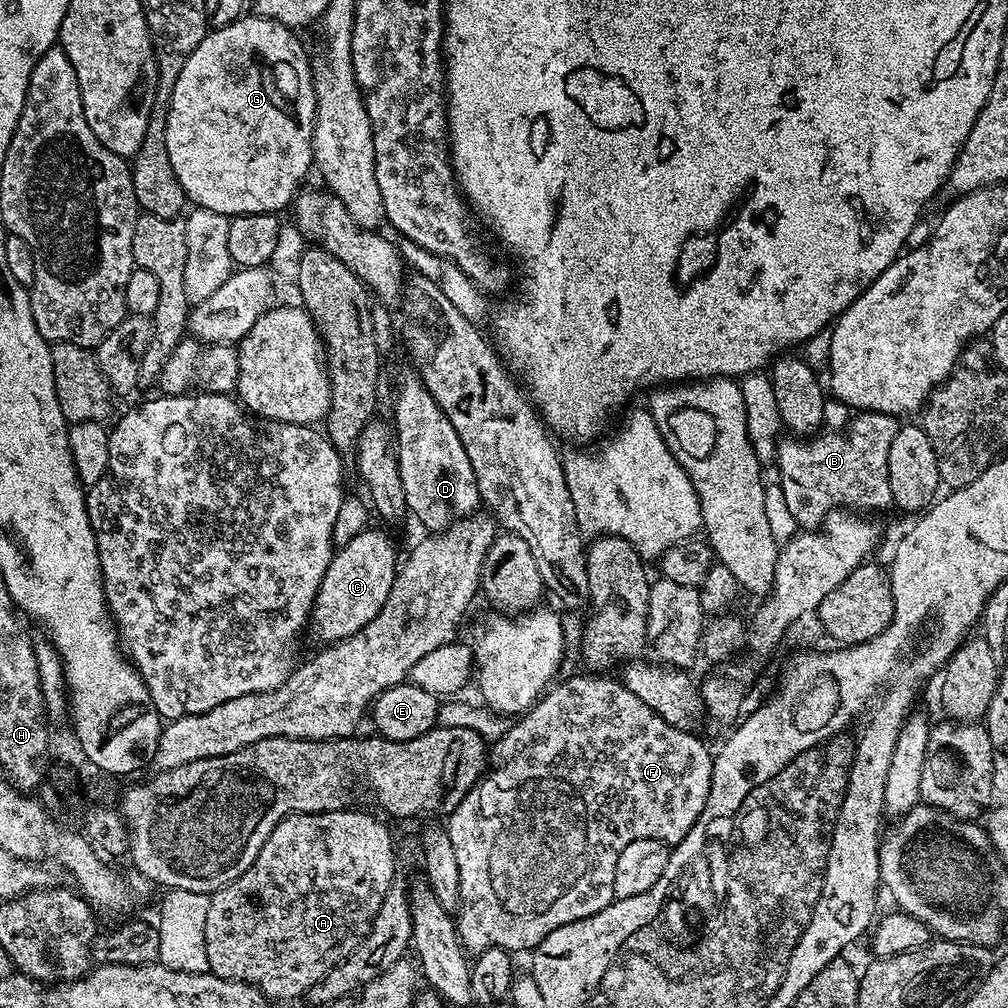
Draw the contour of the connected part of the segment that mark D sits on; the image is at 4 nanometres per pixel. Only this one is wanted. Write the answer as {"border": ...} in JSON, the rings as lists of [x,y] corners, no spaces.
{"border":[[[405,366],[396,376],[396,405],[392,408],[392,418],[396,422],[394,447],[396,461],[400,463],[402,490],[406,490],[408,512],[416,515],[428,530],[443,530],[455,521],[473,515],[482,504],[478,482],[474,478],[474,466],[470,466],[466,449],[462,447],[454,426],[450,426],[450,418],[446,418],[446,414],[442,414],[442,406],[430,398],[430,390],[426,390],[419,374],[411,366]]]}

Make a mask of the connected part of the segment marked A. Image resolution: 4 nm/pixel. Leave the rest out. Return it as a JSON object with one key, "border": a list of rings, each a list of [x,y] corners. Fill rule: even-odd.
{"border":[[[341,810],[338,812],[295,812],[292,816],[283,816],[274,826],[270,838],[258,850],[258,858],[248,867],[242,875],[234,878],[226,886],[222,886],[217,892],[208,896],[208,909],[206,910],[206,958],[208,959],[208,971],[223,980],[237,980],[243,984],[252,984],[257,990],[263,992],[269,1001],[292,1000],[295,996],[303,997],[334,966],[348,957],[350,953],[370,934],[374,914],[378,914],[378,906],[382,906],[382,898],[390,889],[396,876],[396,848],[392,845],[392,832],[376,816],[368,812],[352,812],[353,810]]]}

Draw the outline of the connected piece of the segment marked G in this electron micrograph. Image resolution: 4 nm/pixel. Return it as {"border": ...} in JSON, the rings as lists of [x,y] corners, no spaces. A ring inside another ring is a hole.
{"border":[[[245,14],[233,24],[225,28],[212,28],[202,42],[186,58],[186,66],[182,66],[182,74],[178,74],[178,82],[174,82],[174,94],[170,98],[168,107],[168,121],[166,122],[166,150],[170,153],[170,166],[174,166],[174,174],[178,174],[178,182],[182,182],[185,197],[195,207],[214,210],[226,217],[241,216],[242,214],[262,214],[270,212],[280,214],[295,200],[297,192],[301,191],[305,183],[304,175],[312,163],[312,124],[316,121],[316,95],[312,85],[312,65],[309,53],[304,53],[300,40],[295,31],[271,20],[265,16]]]}

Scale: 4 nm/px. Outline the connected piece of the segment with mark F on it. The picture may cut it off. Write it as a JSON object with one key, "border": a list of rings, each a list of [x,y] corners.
{"border":[[[588,674],[592,676],[572,676],[569,680],[564,680],[561,684],[553,683],[535,703],[531,705],[519,717],[520,720],[509,723],[508,731],[495,741],[496,748],[496,765],[491,765],[490,770],[485,771],[484,775],[474,785],[469,792],[465,794],[458,806],[451,809],[449,820],[446,820],[448,837],[450,838],[450,846],[454,846],[454,859],[458,862],[458,882],[460,883],[460,906],[455,913],[456,932],[460,935],[460,942],[464,945],[469,953],[477,954],[487,950],[487,948],[504,948],[512,954],[517,952],[527,953],[542,942],[542,938],[546,938],[546,934],[550,934],[558,926],[566,926],[570,922],[578,922],[582,918],[590,918],[594,914],[598,914],[598,910],[602,910],[606,906],[610,906],[616,899],[614,894],[614,866],[618,866],[618,854],[622,854],[622,850],[626,850],[626,846],[630,846],[630,842],[638,842],[638,838],[654,838],[660,840],[663,844],[674,846],[682,838],[686,838],[686,834],[694,826],[696,819],[702,814],[702,806],[706,806],[706,798],[710,794],[710,782],[712,781],[712,758],[713,753],[708,752],[708,748],[699,740],[699,735],[691,732],[683,732],[674,726],[667,724],[661,716],[654,714],[654,710],[650,710],[650,706],[646,706],[646,702],[642,702],[642,698],[638,698],[638,694],[630,694],[628,687],[619,679],[607,680],[604,674]]]}

